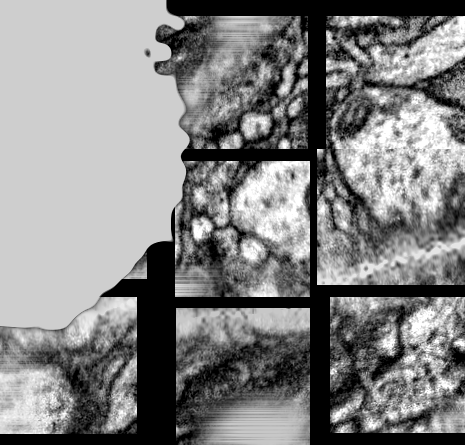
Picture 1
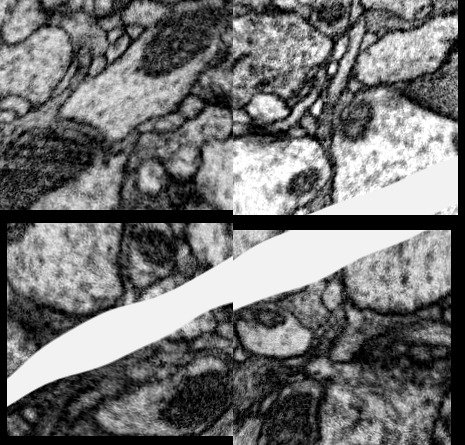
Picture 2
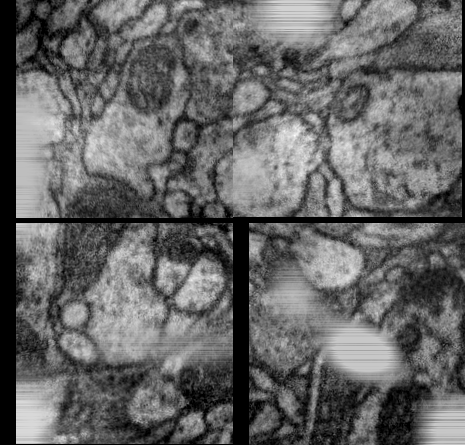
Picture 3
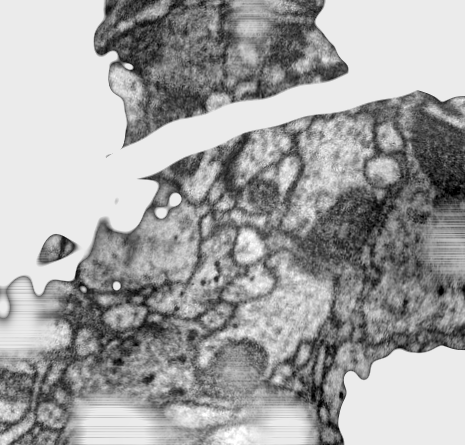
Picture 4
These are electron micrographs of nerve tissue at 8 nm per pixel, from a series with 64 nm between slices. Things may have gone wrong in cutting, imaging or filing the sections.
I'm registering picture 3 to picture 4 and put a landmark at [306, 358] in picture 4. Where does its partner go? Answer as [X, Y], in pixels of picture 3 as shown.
[91, 115]

